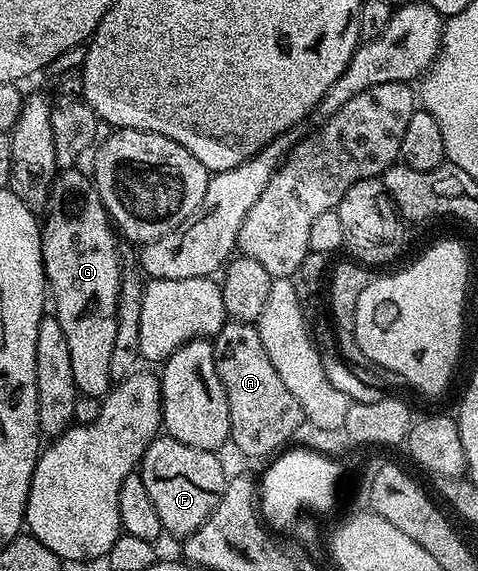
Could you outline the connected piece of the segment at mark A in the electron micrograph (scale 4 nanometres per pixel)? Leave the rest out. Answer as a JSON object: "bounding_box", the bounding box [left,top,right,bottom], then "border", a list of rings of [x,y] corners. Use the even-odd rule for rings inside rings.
{"bounding_box":[212,320,304,457],"border":[[[230,320],[213,337],[212,343],[216,374],[220,374],[220,382],[224,382],[228,394],[230,444],[246,456],[273,457],[291,443],[289,440],[304,424],[300,402],[296,402],[288,386],[284,386],[280,374],[276,374],[276,366],[272,366],[254,324]]]}

